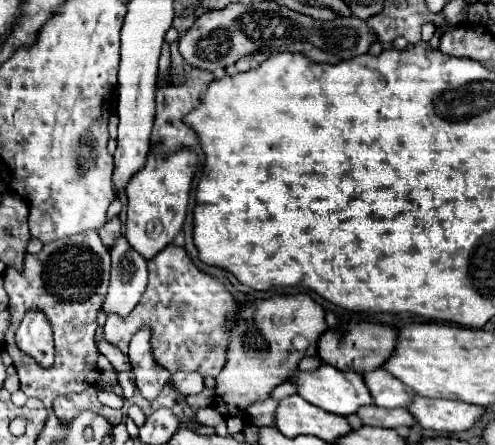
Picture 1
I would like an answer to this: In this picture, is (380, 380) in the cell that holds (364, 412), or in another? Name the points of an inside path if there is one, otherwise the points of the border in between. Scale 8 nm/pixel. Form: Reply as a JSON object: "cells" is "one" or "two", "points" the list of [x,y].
{"cells":"two","points":[[373,403],[376,403],[378,406],[382,406],[382,408],[407,408]]}

